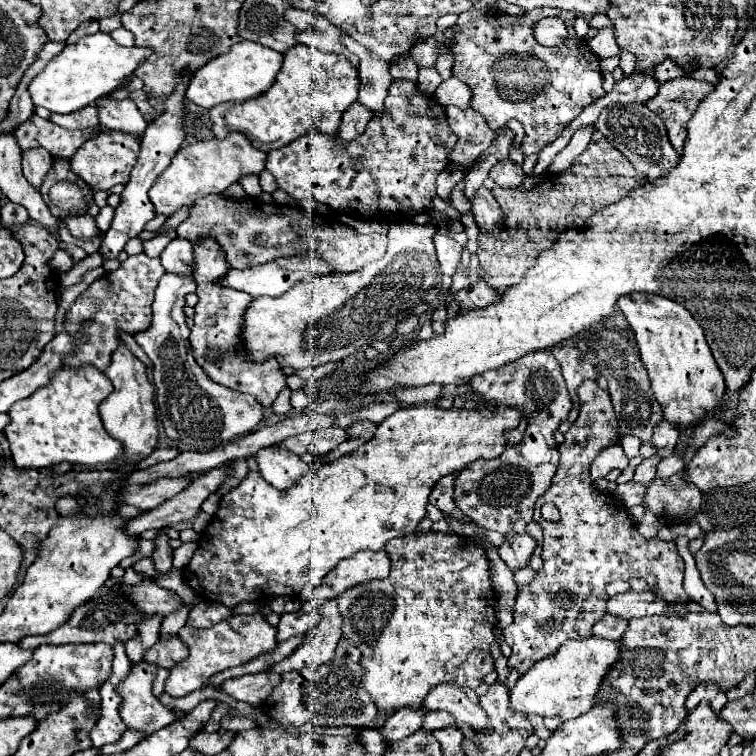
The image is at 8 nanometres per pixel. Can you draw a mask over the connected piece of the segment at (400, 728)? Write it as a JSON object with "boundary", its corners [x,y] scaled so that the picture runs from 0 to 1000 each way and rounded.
{"boundary":[[[530,937],[509,955],[504,971],[509,974],[509,979],[533,979],[560,963],[560,950],[562,950],[560,939]]]}

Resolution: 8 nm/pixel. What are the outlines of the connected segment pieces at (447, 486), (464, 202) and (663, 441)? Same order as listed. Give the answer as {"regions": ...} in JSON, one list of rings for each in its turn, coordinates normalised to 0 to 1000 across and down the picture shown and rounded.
{"regions":[[[[589,630],[589,632],[583,632],[583,635],[573,643],[573,651],[570,651],[570,656],[567,656],[567,664],[570,664],[573,669],[578,669],[586,680],[591,680],[591,683],[597,683],[597,685],[602,685],[602,688],[623,690],[623,685],[615,683],[615,680],[604,672],[602,661],[599,661],[599,630]]],[[[602,246],[602,251],[597,254],[597,270],[599,270],[599,275],[607,280],[607,283],[626,283],[623,280],[623,270],[620,270],[620,265],[610,257],[610,251],[607,251],[607,246]]],[[[880,553],[869,561],[866,571],[864,571],[864,587],[872,593],[872,595],[890,595],[890,590],[896,587],[898,582],[898,569],[890,558],[882,558]]]]}

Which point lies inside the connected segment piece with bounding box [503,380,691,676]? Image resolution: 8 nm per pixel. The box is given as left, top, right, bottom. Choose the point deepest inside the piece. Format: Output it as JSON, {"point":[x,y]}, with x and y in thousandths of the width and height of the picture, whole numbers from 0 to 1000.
{"point":[786,717]}

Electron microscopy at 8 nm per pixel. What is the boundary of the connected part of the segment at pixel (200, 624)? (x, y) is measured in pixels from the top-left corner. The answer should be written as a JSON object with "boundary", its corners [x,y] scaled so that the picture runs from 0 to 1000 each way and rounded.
{"boundary":[[[263,796],[255,802],[255,807],[250,810],[247,817],[247,828],[258,828],[258,831],[276,831],[292,820],[300,820],[308,810],[303,804],[298,804],[295,799],[287,796]]]}

